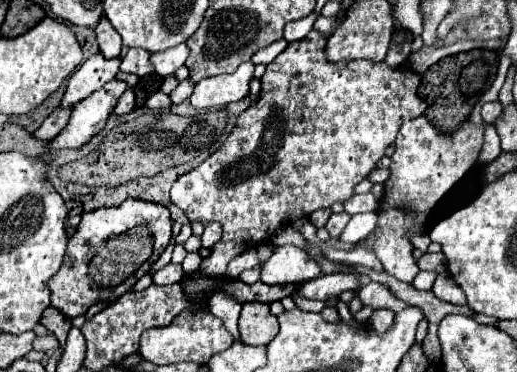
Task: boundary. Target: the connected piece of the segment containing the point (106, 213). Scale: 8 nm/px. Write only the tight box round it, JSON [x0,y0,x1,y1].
[49,198,173,318]

